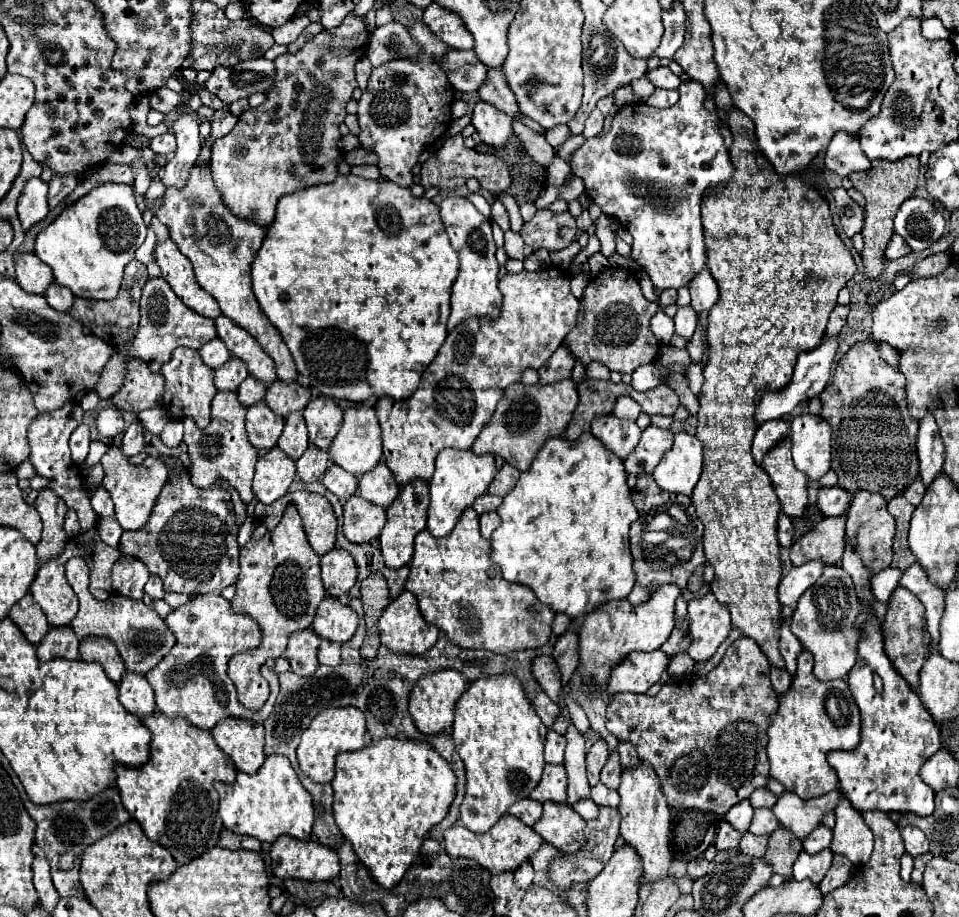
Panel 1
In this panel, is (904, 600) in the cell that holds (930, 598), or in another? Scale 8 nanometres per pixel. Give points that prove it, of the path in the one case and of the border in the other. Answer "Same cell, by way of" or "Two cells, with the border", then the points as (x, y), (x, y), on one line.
Two cells, with the border (900, 585), (915, 594), (925, 607), (926, 627), (928, 635), (930, 635), (931, 650)

